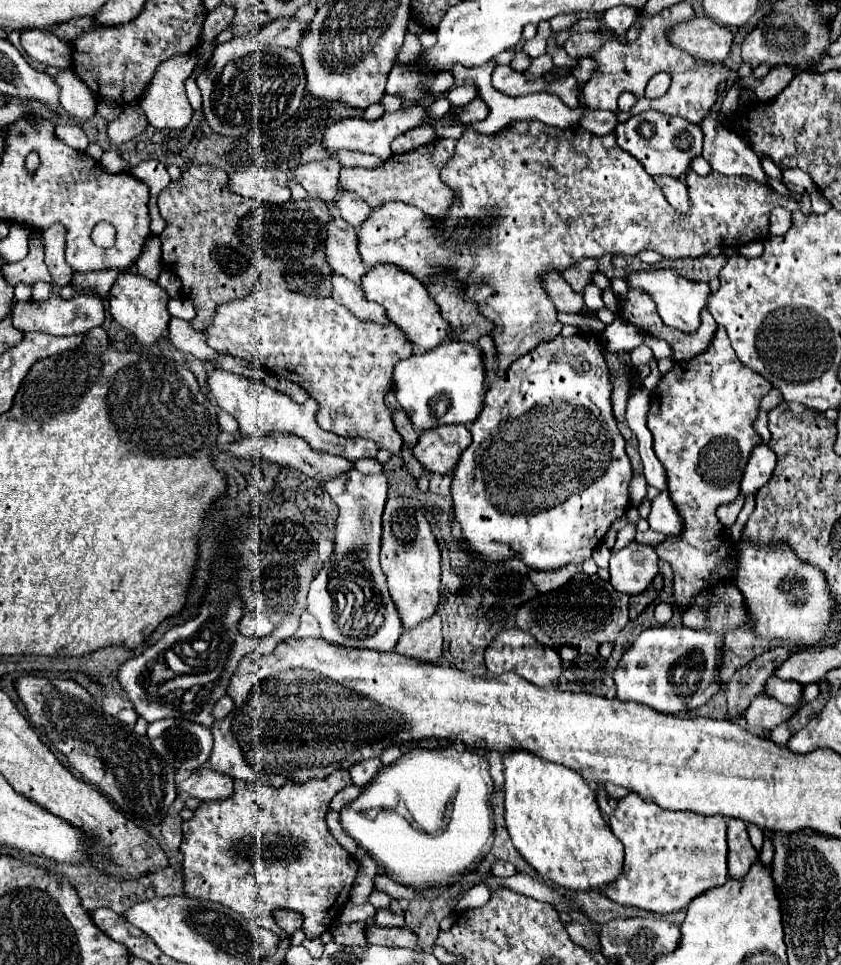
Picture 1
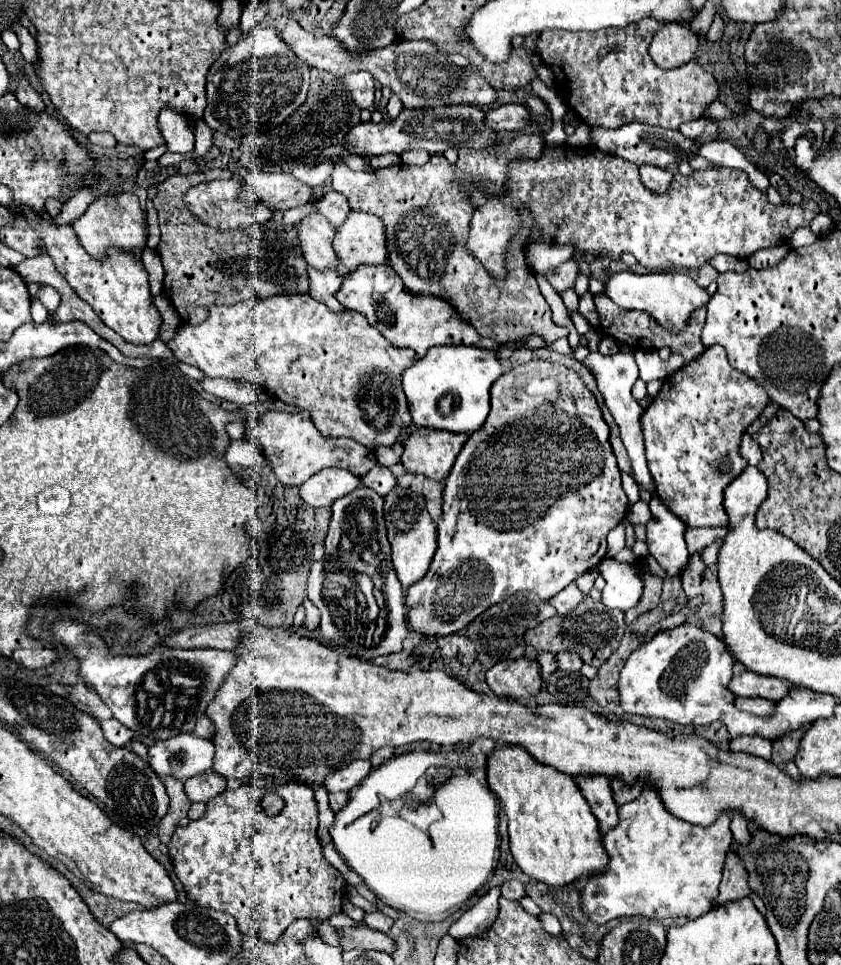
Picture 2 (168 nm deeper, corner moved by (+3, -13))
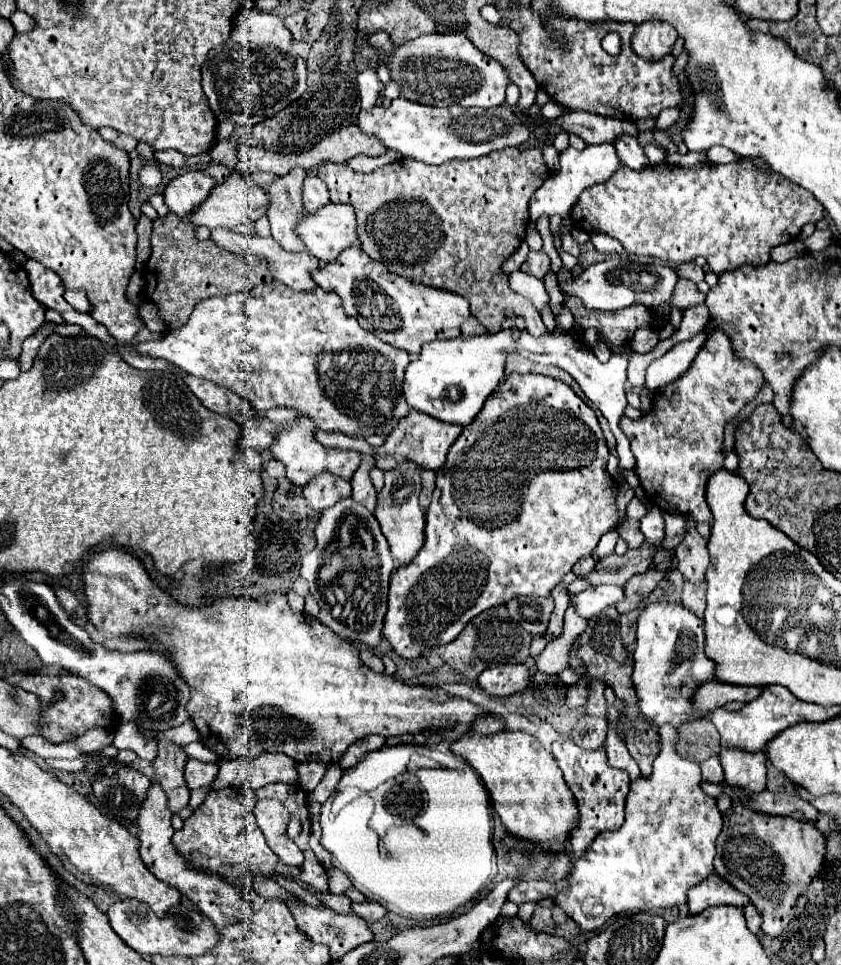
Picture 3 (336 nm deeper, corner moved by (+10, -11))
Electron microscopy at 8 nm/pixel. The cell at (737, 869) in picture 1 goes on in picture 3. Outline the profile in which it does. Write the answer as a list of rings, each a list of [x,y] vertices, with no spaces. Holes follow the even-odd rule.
[[[711,874],[701,884],[693,886],[687,896],[689,912],[699,914],[709,906],[717,904],[733,904],[733,906],[745,906],[749,898],[743,892],[737,892],[727,880],[721,880],[717,874]]]

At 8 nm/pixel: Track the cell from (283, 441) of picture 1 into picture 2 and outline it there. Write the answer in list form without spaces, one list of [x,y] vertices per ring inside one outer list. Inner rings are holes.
[[[326,468],[300,486],[300,496],[308,506],[332,506],[338,498],[360,486],[360,478],[342,468]]]

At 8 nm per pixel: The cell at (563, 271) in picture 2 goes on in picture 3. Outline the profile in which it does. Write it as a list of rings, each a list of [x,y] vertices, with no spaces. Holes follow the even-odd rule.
[[[529,252],[527,262],[521,266],[521,270],[543,280],[547,276],[547,272],[551,270],[551,260],[545,252]]]

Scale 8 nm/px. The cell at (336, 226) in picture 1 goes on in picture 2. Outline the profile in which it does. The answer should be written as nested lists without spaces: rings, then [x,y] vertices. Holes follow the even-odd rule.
[[[308,214],[296,224],[298,240],[302,246],[302,256],[310,266],[324,270],[328,266],[336,268],[336,256],[332,254],[332,224],[320,214]]]

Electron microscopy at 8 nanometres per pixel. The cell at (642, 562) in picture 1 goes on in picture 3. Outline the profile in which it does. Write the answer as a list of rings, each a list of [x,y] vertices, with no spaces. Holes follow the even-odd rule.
[[[595,586],[595,588],[587,588],[583,592],[579,592],[573,598],[573,604],[577,608],[577,612],[583,618],[591,618],[595,614],[599,614],[601,610],[621,602],[625,598],[623,588],[617,586]]]

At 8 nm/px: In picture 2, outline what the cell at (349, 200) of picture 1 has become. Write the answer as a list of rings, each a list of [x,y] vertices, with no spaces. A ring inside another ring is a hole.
[[[324,192],[320,198],[316,198],[314,202],[308,202],[306,206],[302,206],[306,212],[320,212],[322,216],[328,218],[328,222],[332,226],[340,226],[340,222],[344,222],[344,218],[348,216],[348,200],[340,194],[340,192]]]

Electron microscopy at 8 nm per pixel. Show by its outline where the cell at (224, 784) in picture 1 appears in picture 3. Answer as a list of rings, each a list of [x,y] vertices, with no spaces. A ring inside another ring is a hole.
[[[187,760],[187,766],[185,766],[185,780],[187,780],[189,790],[199,790],[199,788],[203,788],[203,786],[209,786],[209,784],[215,780],[217,770],[219,770],[217,764]]]

